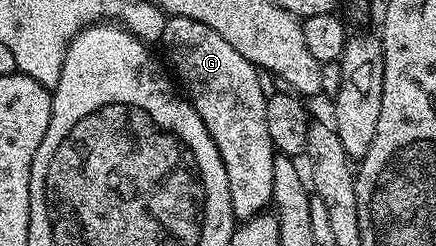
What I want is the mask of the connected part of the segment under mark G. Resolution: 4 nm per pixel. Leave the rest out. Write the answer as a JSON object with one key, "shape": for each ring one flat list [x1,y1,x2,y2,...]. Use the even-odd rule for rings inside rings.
{"shape":[[170,16,164,26,164,34,160,41,166,47,166,56,170,59,169,67,178,71,182,84,186,87,185,95,190,104,200,114,208,134,216,142,220,158,224,162,224,170,228,174,230,201,235,217,239,221,251,220,263,211,265,204,273,201,272,166,276,149,270,140,266,125,266,95,260,90,258,81,259,69,244,59,233,46,216,30,212,30,204,22,194,20,190,16]]}

